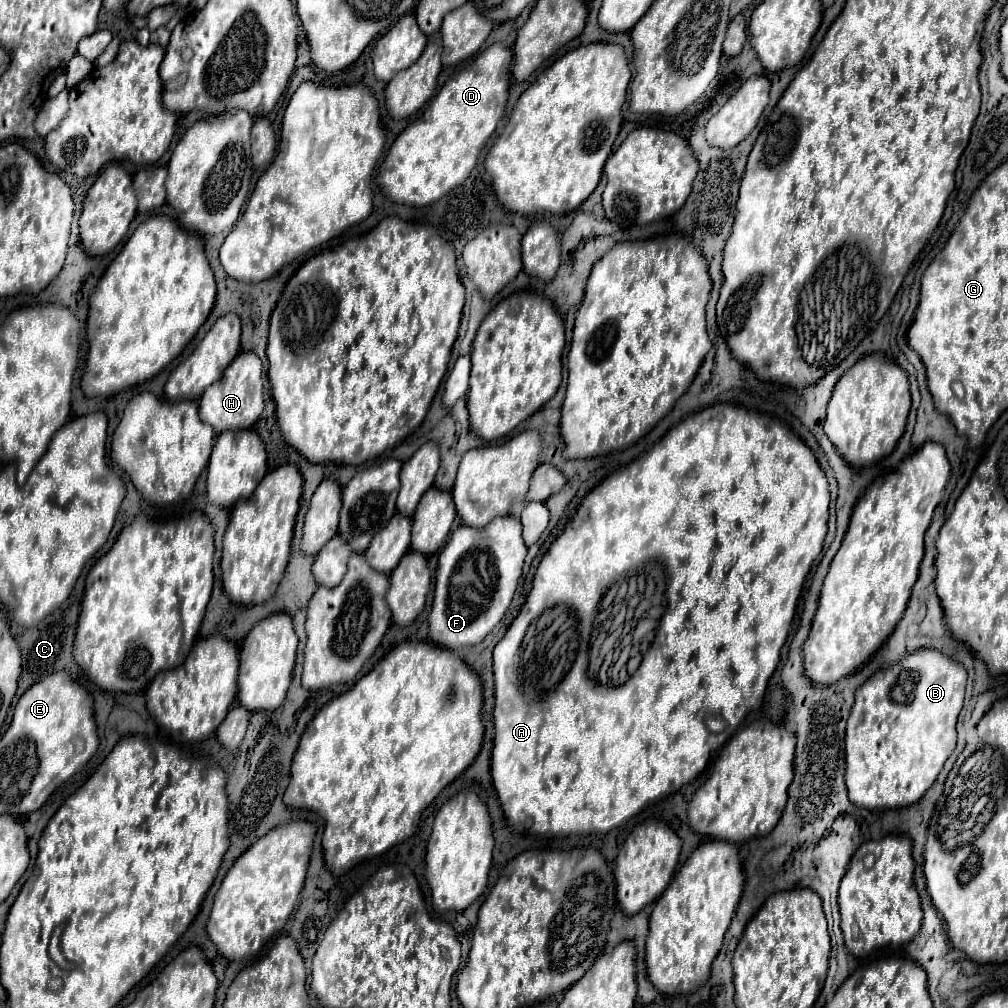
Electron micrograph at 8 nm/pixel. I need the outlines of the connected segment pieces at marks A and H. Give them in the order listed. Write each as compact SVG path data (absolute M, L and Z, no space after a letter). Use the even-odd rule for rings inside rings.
M713 404L701 412L695 412L690 414L679 422L675 428L671 428L667 432L667 436L654 444L643 456L639 456L637 460L631 462L631 464L613 472L609 475L609 478L605 478L597 488L593 488L581 502L577 514L565 524L565 530L563 534L551 544L551 548L547 550L547 554L543 556L537 572L535 572L535 578L533 578L533 588L531 592L527 594L527 600L519 612L519 616L513 620L513 624L509 626L507 634L499 640L499 644L495 646L493 650L493 670L495 670L495 706L493 706L493 722L495 722L495 746L493 746L493 756L491 756L491 776L495 776L495 792L497 792L497 798L501 802L501 808L503 808L503 814L505 814L505 820L511 828L519 830L519 832L531 832L531 834L537 834L537 836L559 836L559 838L565 838L565 836L589 836L589 834L607 834L611 832L613 828L625 824L631 816L635 816L637 812L641 812L649 802L661 798L661 796L669 796L673 792L677 792L681 786L689 784L703 768L705 764L709 762L711 754L719 748L711 748L711 746L721 746L727 742L727 738L737 730L739 722L743 720L743 716L761 706L761 700L763 700L763 694L765 694L765 688L767 688L767 682L771 678L771 674L775 672L777 664L779 664L779 654L781 654L781 646L785 644L787 640L787 634L791 630L791 624L793 624L793 616L795 616L795 608L797 608L797 600L801 596L801 590L803 590L803 584L805 584L805 578L811 570L811 564L815 562L815 558L821 554L823 550L823 542L825 542L825 534L827 534L827 514L829 512L829 484L827 484L827 478L825 478L825 472L821 470L813 450L809 446L805 446L805 442L793 434L789 430L788 426L776 419L769 418L766 414L757 414L757 412L751 412L751 410L745 410L745 408L737 408L737 406L731 406L731 404ZM645 568L661 568L661 584L667 584L667 592L661 592L661 596L655 596L655 600L661 600L661 618L659 618L659 624L657 624L657 630L655 630L655 638L649 646L649 650L643 654L641 658L641 664L639 668L629 676L629 640L631 640L631 634L623 636L623 630L625 630L625 622L629 618L629 612L633 610L633 604L627 604L625 600L621 600L621 596L611 596L611 598L603 598L605 592L621 578L621 576L627 576L627 574L633 574L633 572L639 572L639 570L645 570ZM707 718L721 718L727 722L727 728L721 730L719 734L707 730L707 724L705 720Z
M239 352L237 358L227 366L223 378L213 382L199 402L199 416L203 422L215 426L215 434L223 430L247 430L263 412L263 386L261 386L261 360L253 352Z

